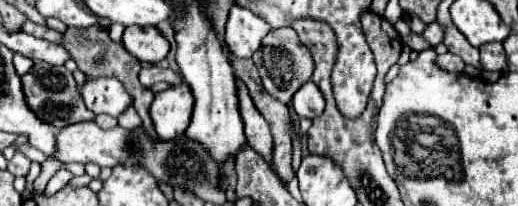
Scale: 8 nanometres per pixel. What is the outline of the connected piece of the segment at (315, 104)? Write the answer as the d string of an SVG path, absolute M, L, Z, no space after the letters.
M306 82L306 86L298 88L298 94L292 98L292 106L300 118L318 118L324 110L324 98L314 82Z

